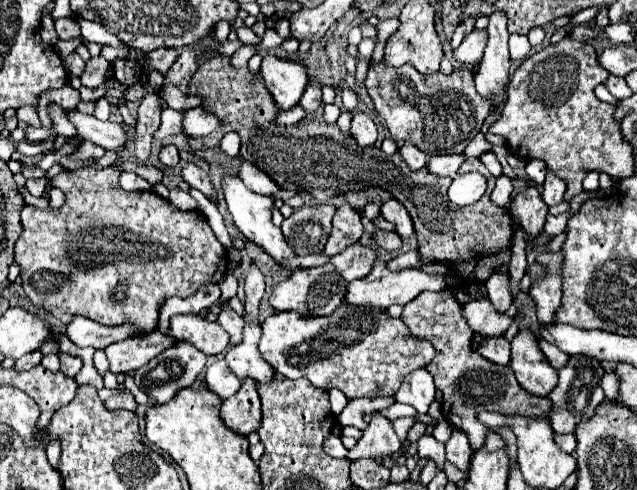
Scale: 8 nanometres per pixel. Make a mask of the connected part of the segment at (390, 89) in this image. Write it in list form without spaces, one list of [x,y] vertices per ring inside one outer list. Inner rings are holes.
[[[381,60],[377,64],[369,62],[365,86],[367,86],[369,98],[373,100],[377,114],[385,120],[385,124],[391,132],[391,138],[395,142],[411,142],[427,156],[437,156],[437,154],[461,154],[465,150],[465,146],[481,132],[483,120],[489,116],[489,112],[493,108],[493,102],[483,98],[475,90],[473,78],[475,76],[469,68],[455,68],[451,74],[435,72],[435,74],[423,76],[411,64],[405,64],[401,68],[393,68],[393,66],[385,64],[385,60]]]

